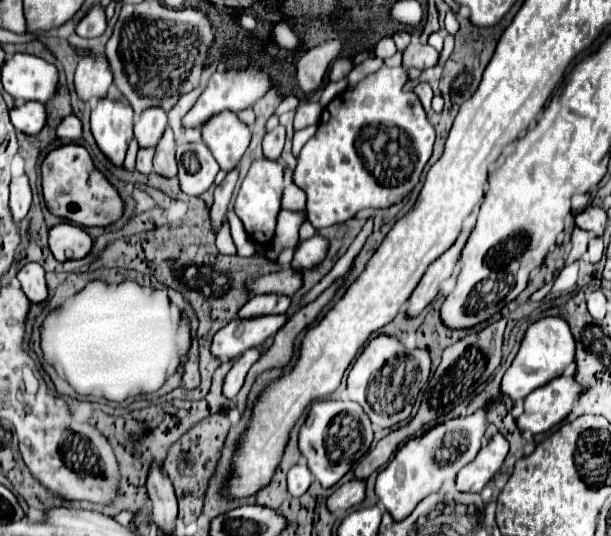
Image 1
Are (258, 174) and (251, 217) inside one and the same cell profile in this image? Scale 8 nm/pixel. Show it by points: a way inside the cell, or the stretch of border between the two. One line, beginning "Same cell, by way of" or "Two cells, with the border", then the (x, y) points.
Same cell, by way of (255, 196)

